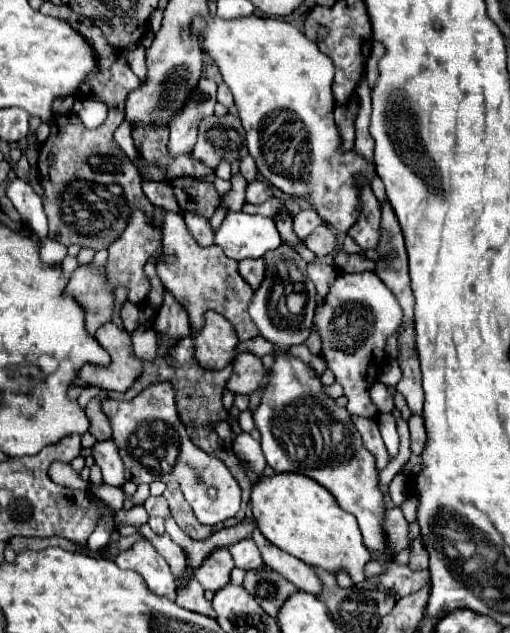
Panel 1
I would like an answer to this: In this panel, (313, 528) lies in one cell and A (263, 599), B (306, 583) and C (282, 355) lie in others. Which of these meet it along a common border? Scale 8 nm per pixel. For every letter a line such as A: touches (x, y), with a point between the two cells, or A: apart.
A: apart
B: touches (283, 550)
C: touches (341, 509)

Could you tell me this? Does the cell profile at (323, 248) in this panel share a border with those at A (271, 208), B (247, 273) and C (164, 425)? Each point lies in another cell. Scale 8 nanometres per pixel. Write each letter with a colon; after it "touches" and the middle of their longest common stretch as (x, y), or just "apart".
A: apart
B: apart
C: apart

